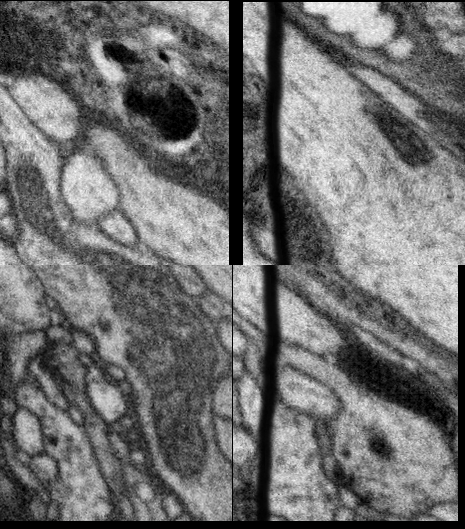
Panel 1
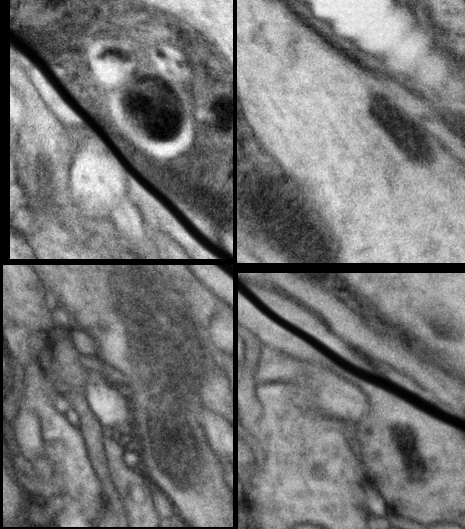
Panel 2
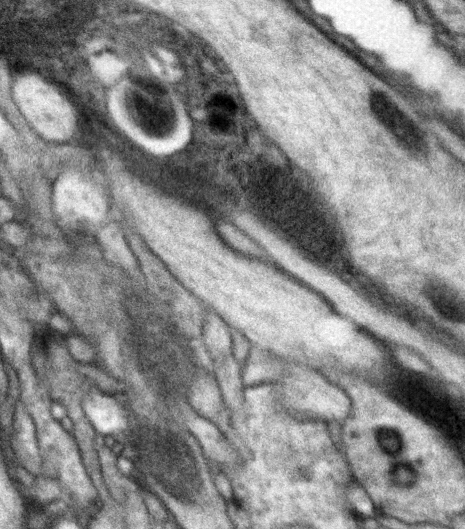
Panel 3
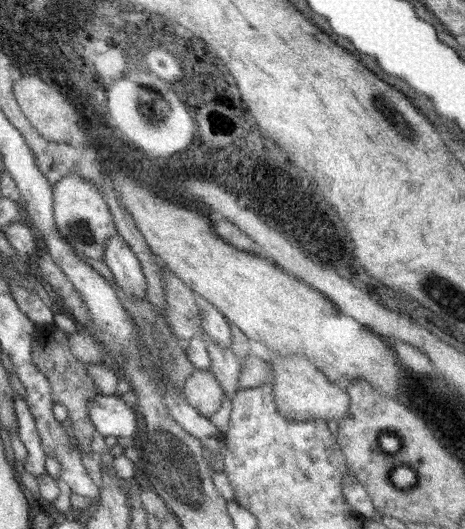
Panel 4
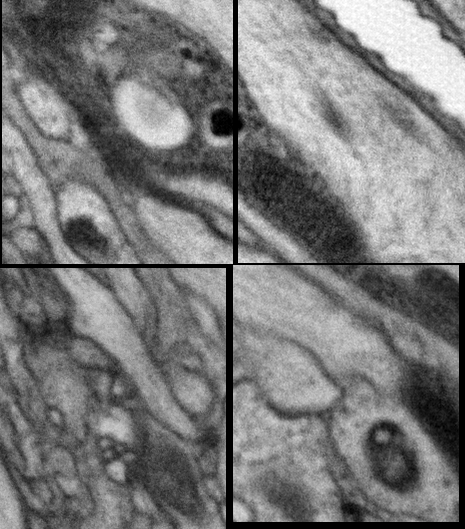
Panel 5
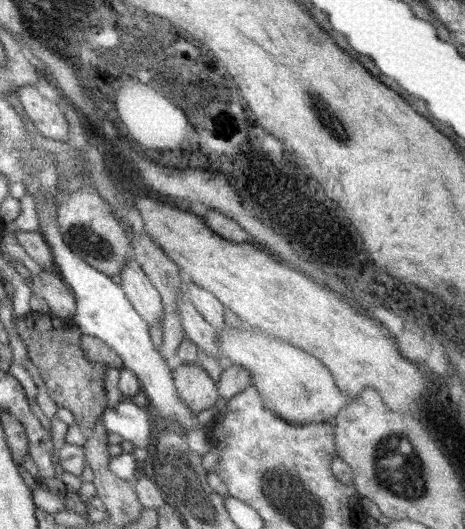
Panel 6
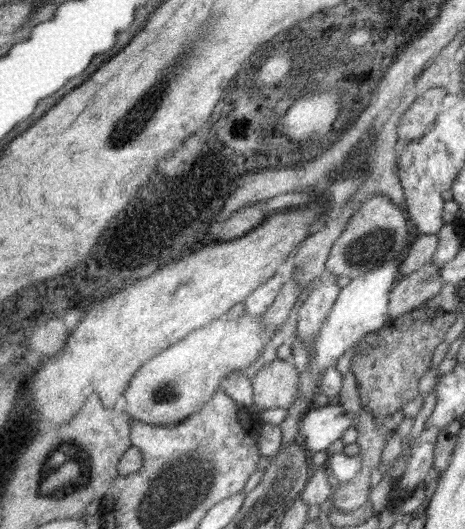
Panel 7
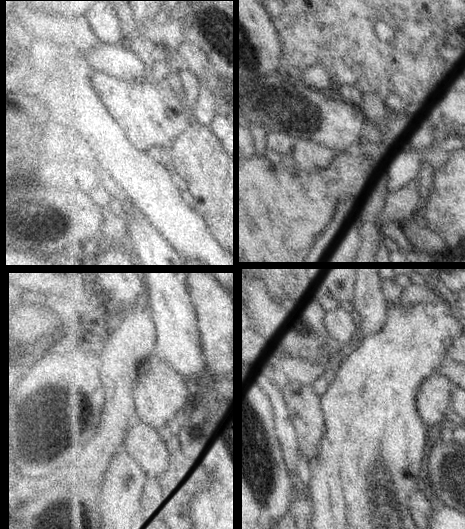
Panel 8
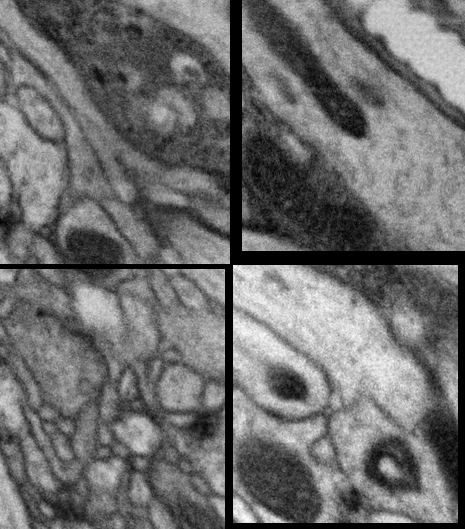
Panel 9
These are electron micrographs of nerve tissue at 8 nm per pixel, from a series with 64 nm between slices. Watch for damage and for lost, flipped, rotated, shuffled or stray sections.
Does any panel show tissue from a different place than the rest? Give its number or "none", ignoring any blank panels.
8

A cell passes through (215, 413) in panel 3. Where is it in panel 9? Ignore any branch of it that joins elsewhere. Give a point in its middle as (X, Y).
(179, 388)

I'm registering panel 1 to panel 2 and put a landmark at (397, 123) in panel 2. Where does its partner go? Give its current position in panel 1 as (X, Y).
(391, 122)

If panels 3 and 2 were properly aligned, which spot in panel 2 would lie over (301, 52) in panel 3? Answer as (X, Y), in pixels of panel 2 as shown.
(300, 56)

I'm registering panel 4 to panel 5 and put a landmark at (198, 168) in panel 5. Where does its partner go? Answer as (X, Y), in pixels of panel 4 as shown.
(197, 169)

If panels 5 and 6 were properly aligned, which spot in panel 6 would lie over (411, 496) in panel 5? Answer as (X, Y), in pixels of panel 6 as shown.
(417, 503)

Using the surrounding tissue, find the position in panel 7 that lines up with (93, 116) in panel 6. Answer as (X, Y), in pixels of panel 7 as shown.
(371, 116)

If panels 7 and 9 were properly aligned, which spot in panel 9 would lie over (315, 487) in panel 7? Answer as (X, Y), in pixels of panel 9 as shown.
(141, 491)

